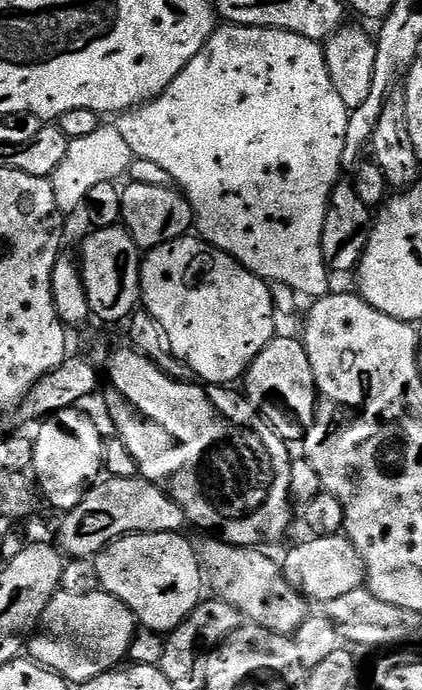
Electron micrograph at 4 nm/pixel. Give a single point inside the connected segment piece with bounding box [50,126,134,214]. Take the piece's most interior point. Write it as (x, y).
(103, 156)

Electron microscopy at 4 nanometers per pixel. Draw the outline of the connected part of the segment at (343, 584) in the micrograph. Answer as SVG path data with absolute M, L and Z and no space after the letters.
M346 535L312 536L307 539L301 544L294 545L289 550L288 557L282 560L284 577L297 588L301 596L312 602L327 602L365 587L366 571L363 556Z

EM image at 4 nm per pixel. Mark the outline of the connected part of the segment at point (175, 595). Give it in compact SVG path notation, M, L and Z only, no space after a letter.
M137 532L130 536L123 536L108 544L95 557L98 566L100 587L109 592L118 602L122 602L136 615L136 623L141 628L149 628L161 634L173 632L200 604L206 576L202 571L202 560L192 549L190 541L180 532Z

